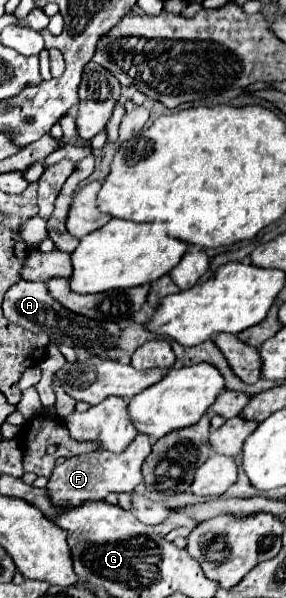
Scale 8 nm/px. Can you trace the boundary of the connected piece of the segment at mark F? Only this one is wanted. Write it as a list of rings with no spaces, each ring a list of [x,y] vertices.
[[[138,434],[132,444],[122,454],[112,454],[108,450],[94,450],[82,456],[68,458],[64,464],[56,466],[46,488],[48,498],[56,508],[78,508],[88,500],[104,500],[110,492],[122,494],[132,492],[142,482],[142,462],[150,454],[150,440],[144,434]]]

